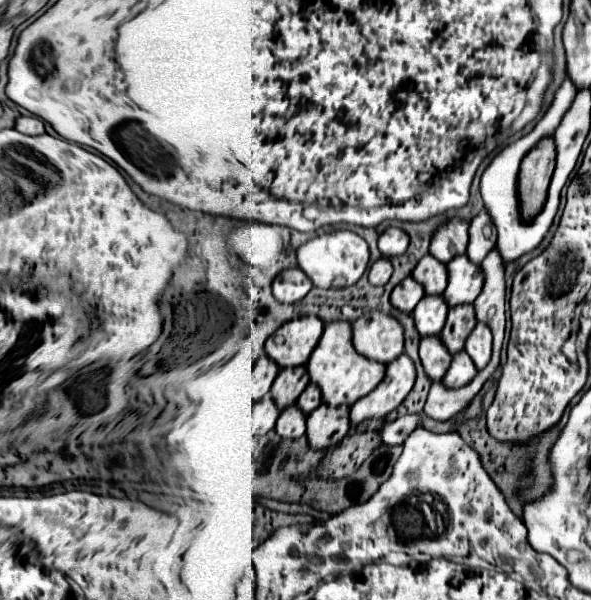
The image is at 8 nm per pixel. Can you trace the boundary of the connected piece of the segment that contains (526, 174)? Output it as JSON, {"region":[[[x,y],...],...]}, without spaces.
{"region":[[[551,138],[539,142],[521,162],[517,180],[519,216],[525,224],[541,212],[547,200],[547,188],[555,168],[555,144]]]}

